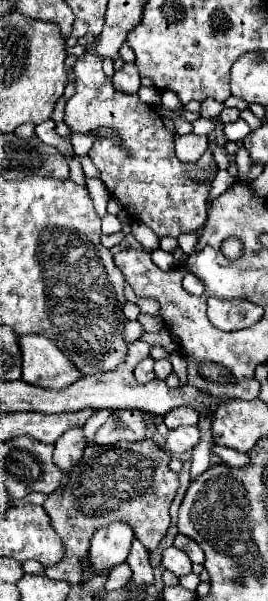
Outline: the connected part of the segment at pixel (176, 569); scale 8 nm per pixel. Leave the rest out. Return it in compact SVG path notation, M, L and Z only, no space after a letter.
M175 546L163 550L163 560L161 560L161 564L163 564L169 572L173 572L175 576L183 576L183 574L189 574L189 572L191 572L191 560L189 560L189 556L187 556L183 550L175 548Z

